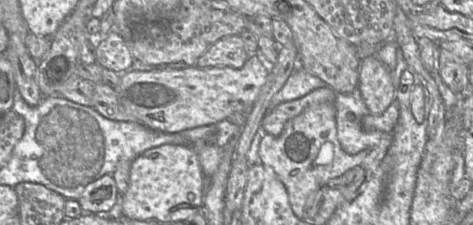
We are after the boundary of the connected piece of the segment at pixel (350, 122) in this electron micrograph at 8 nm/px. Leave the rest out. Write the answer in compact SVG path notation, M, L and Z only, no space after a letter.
M358 87L349 93L337 93L334 104L337 111L337 137L346 153L355 155L365 149L371 149L388 134L379 130L363 129L361 119L371 112Z

